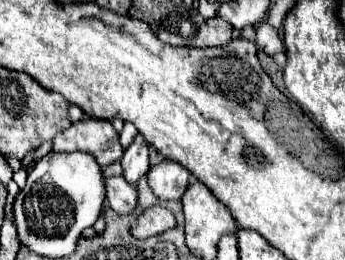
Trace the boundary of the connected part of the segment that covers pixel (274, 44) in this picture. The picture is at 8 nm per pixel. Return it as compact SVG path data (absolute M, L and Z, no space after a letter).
M260 22L258 30L256 30L256 46L266 52L266 54L274 54L274 52L282 52L284 50L284 44L278 36L278 30L272 28L268 22Z

